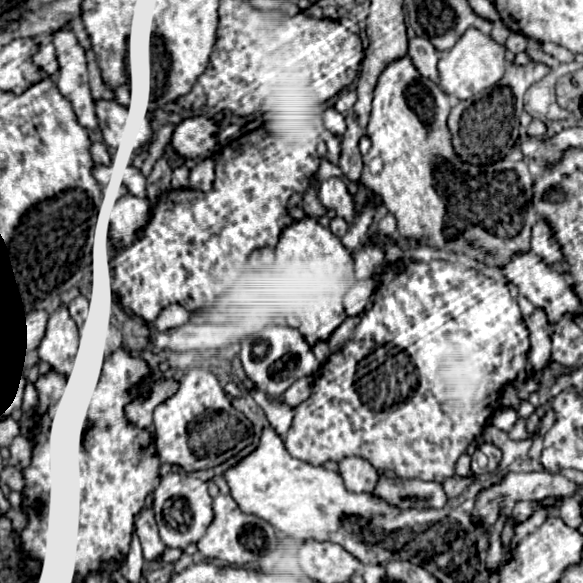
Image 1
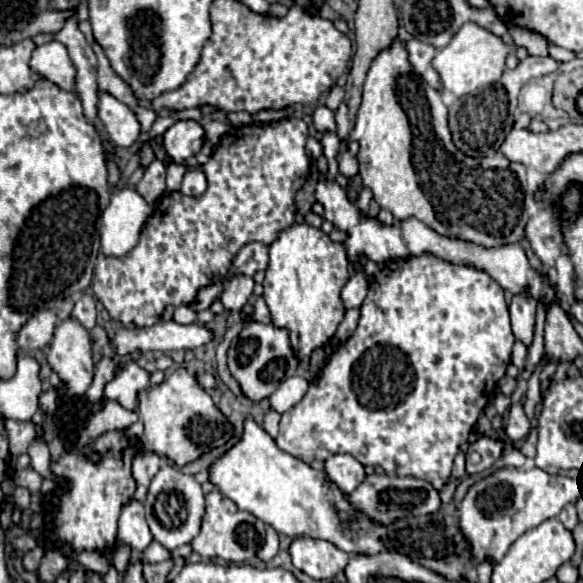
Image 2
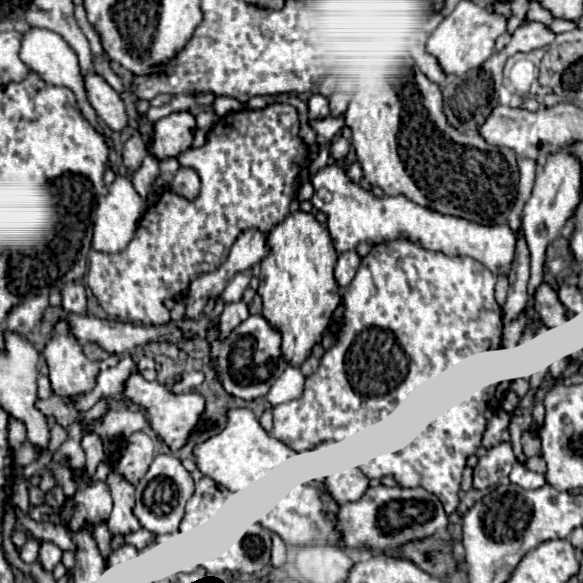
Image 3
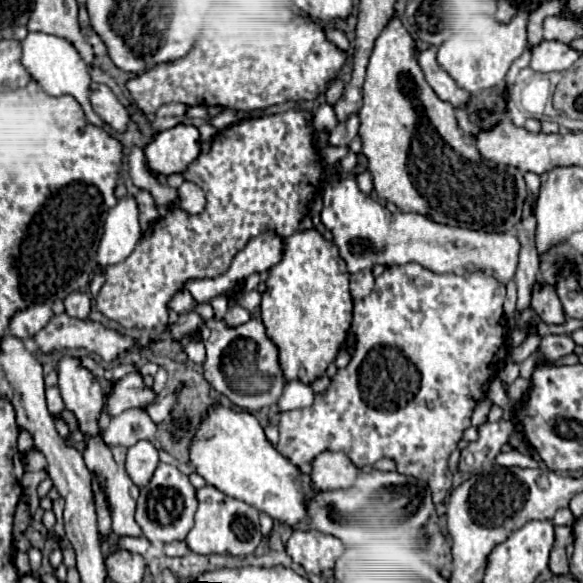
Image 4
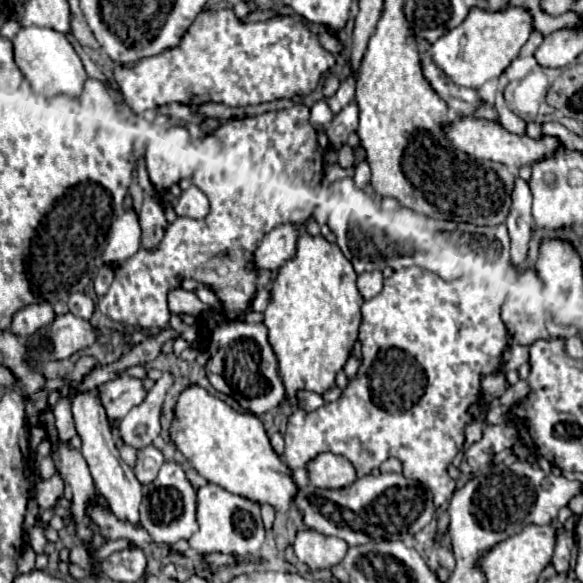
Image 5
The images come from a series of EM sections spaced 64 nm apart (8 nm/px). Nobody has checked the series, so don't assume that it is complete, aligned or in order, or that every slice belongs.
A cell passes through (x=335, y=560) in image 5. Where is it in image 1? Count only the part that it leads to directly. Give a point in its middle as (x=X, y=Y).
(x=325, y=562)

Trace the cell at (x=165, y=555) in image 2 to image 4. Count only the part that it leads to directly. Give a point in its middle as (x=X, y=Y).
(x=133, y=545)

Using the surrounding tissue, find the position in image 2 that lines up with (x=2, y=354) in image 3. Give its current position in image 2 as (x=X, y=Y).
(x=8, y=365)

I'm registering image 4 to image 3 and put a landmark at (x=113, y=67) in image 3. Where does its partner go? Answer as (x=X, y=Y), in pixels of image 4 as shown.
(x=119, y=77)

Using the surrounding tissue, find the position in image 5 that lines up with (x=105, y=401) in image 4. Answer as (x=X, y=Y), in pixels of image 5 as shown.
(x=110, y=403)

